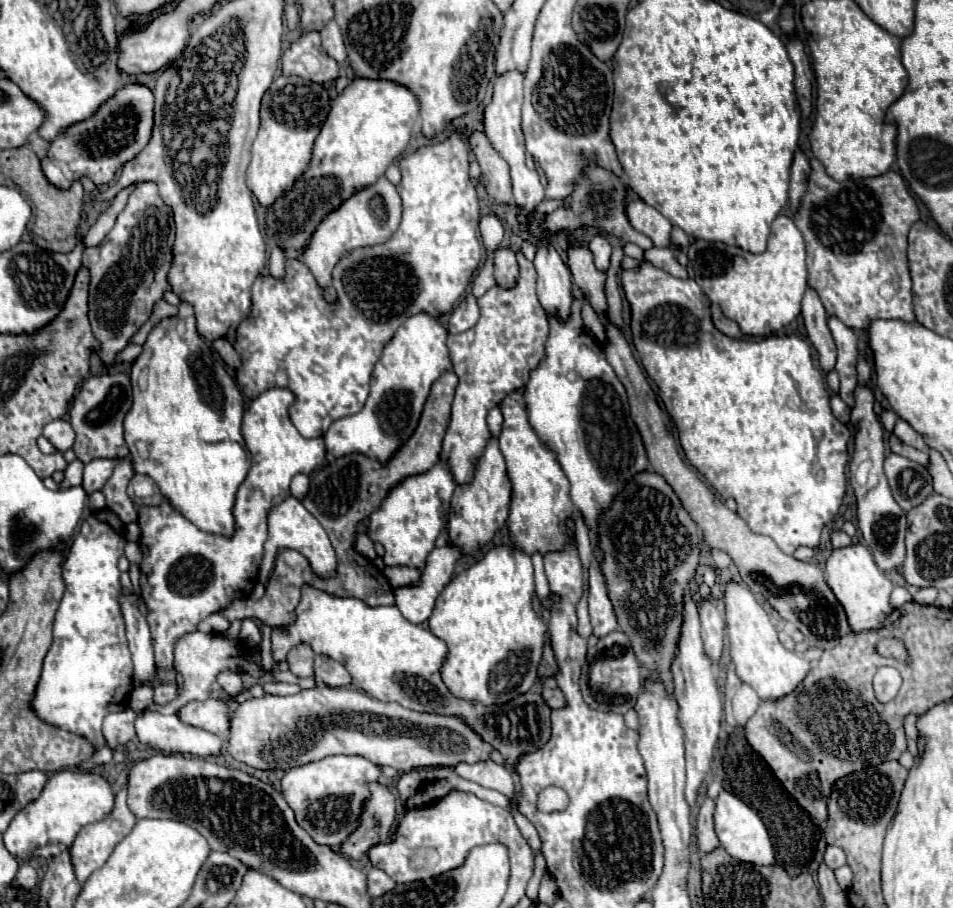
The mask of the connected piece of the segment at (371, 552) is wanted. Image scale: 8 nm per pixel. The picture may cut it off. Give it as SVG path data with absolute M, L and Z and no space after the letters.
M357 532L357 540L355 540L355 550L357 550L357 552L359 552L361 556L369 558L369 560L375 560L375 558L377 558L377 554L375 554L375 548L373 548L373 542L369 540L367 532Z

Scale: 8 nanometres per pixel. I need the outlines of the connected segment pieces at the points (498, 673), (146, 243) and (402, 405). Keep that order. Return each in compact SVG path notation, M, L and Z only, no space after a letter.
M497 546L489 550L481 562L463 570L443 588L429 618L429 630L447 644L447 656L441 664L441 680L455 698L481 702L483 706L505 704L531 690L537 682L537 666L543 654L547 624L531 608L533 592L531 558L513 546Z
M139 182L135 190L129 194L129 202L125 210L117 216L117 222L113 230L105 236L105 240L89 254L89 248L83 252L83 266L89 270L89 260L91 260L91 284L89 284L89 322L93 336L99 344L97 356L103 364L103 368L113 368L117 354L121 354L127 346L129 340L135 336L135 332L149 320L153 306L157 300L163 298L165 290L171 290L165 276L169 272L171 264L171 250L173 250L173 240L175 240L175 220L173 212L169 206L159 196L157 184L153 182Z
M429 314L411 316L383 348L383 354L371 374L371 390L363 410L335 420L325 432L327 452L333 456L359 452L375 458L381 464L387 464L415 432L431 384L441 376L441 372L453 370L445 342L447 330L437 318Z

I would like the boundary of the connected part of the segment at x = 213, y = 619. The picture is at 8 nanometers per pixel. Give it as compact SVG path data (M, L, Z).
M213 614L213 616L207 616L205 620L201 620L197 630L209 632L209 634L223 634L227 626L229 626L229 620L225 620L221 614Z

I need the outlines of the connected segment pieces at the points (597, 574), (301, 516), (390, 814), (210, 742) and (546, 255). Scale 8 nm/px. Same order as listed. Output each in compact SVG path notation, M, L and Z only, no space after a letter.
M591 566L591 572L589 572L589 586L591 586L589 588L589 616L591 616L593 634L597 638L603 638L611 634L613 630L617 630L617 618L613 614L613 606L607 596L601 570L595 566Z
M293 496L283 500L281 504L277 504L277 508L273 508L273 512L269 512L269 540L265 542L265 556L263 556L261 568L259 568L259 582L261 584L267 582L271 570L273 570L273 560L275 560L275 554L277 554L277 548L295 548L297 552L301 552L309 560L313 572L321 578L335 576L337 556L335 556L335 550L329 542L327 532L317 522L317 518L311 512L305 510L301 500L297 500Z
M371 782L369 792L371 794L363 804L361 822L357 830L347 836L339 850L351 860L361 860L373 846L387 842L391 826L395 822L397 792L393 792L391 786L385 782Z
M143 714L135 720L139 742L165 754L189 752L193 756L219 756L223 740L211 732L189 726L177 714Z
M541 238L537 244L533 264L537 270L537 296L541 306L547 310L547 314L557 314L561 320L567 320L573 302L573 284L567 264L561 260L555 246L545 238Z

